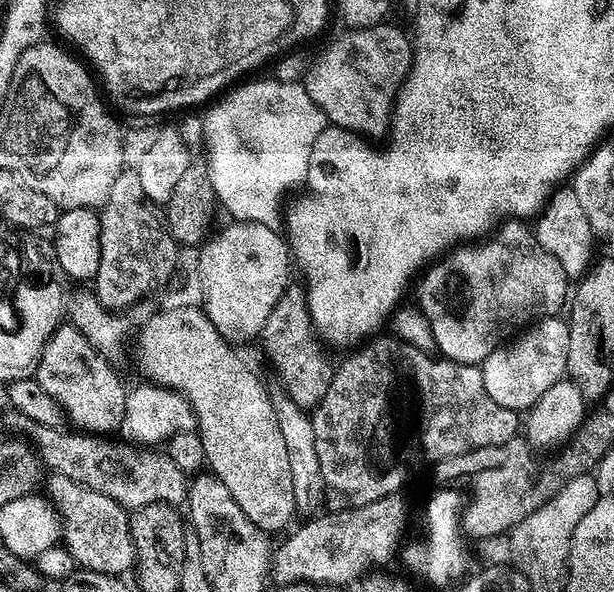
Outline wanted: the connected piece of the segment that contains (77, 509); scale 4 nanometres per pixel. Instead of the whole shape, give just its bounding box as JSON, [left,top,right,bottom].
[48,474,136,576]

